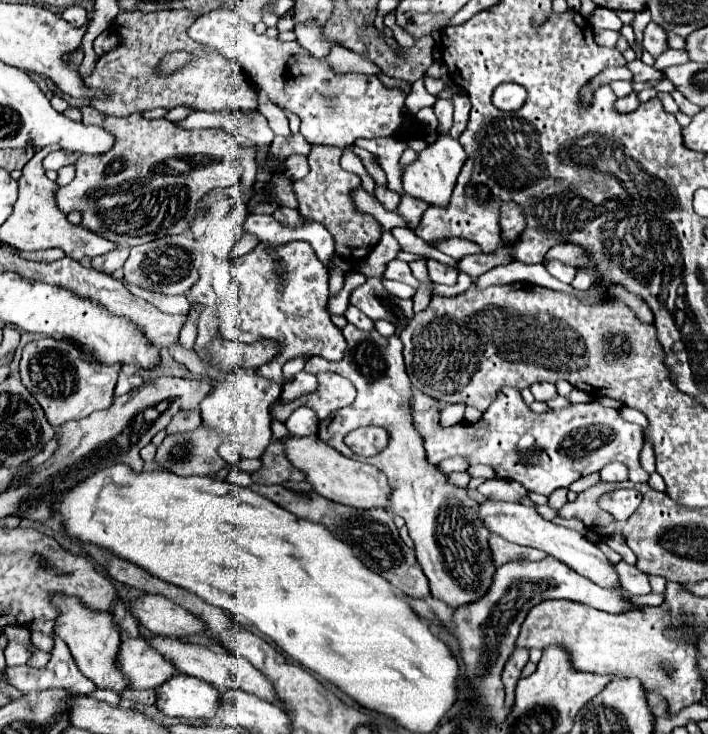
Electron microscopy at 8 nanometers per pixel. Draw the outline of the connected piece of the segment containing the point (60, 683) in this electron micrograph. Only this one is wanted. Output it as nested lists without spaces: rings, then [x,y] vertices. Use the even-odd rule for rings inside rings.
[[[53,633],[51,659],[43,669],[33,669],[29,665],[7,667],[7,675],[9,683],[23,693],[37,689],[51,689],[51,687],[63,687],[77,693],[95,691],[93,683],[89,683],[89,679],[85,679],[85,675],[77,671],[77,665],[71,657],[67,643],[61,641],[55,633]]]

